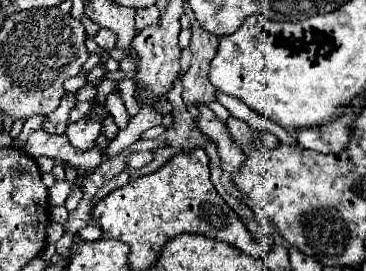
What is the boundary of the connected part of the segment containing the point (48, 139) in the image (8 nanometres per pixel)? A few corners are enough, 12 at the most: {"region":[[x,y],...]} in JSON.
{"region":[[42,129],[28,137],[26,151],[32,157],[48,155],[70,161],[66,133]]}

